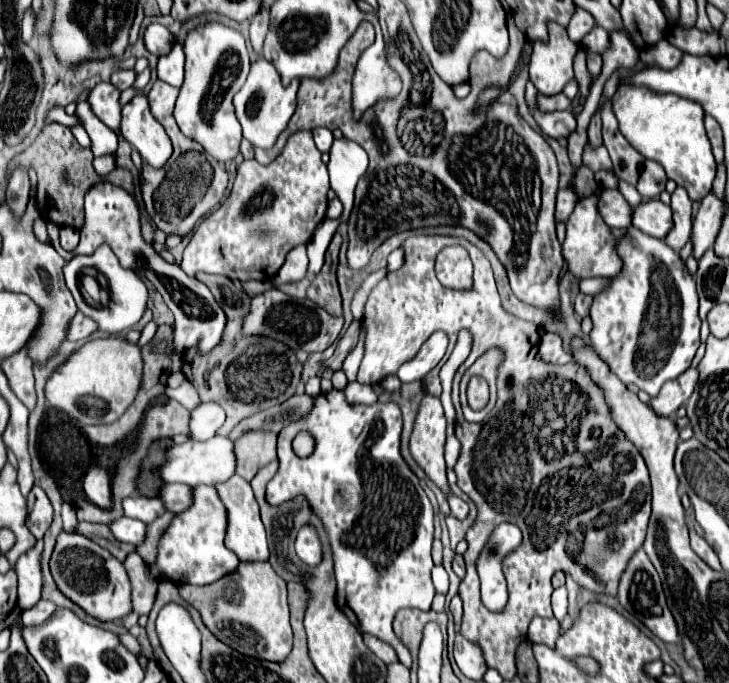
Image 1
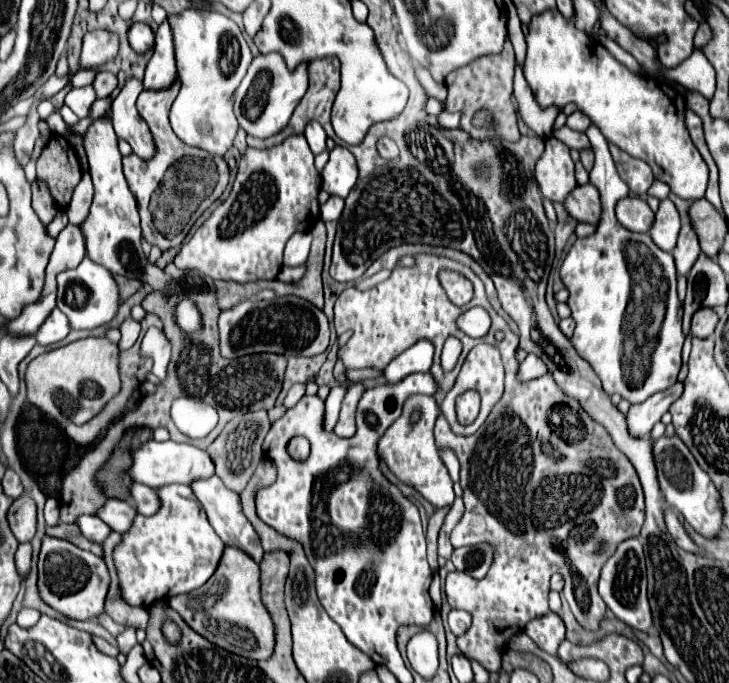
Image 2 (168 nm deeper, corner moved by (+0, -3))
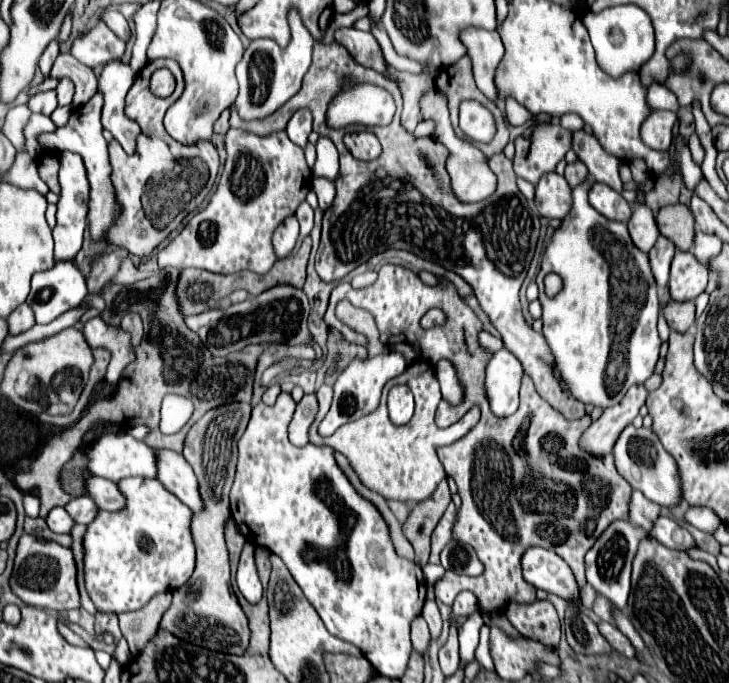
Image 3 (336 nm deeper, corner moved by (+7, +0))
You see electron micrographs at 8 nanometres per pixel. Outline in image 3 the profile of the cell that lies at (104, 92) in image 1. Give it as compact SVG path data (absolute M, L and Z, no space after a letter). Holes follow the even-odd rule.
M61 78L59 86L57 86L57 98L59 98L59 106L67 106L73 100L73 82L69 78Z

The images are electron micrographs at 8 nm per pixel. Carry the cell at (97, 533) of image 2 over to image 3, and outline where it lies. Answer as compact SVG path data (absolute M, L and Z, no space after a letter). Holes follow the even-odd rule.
M59 506L53 508L53 510L47 514L45 522L47 522L47 526L49 526L53 532L57 532L57 534L69 534L69 530L71 530L71 526L73 526L71 516L69 516L63 508L59 508Z

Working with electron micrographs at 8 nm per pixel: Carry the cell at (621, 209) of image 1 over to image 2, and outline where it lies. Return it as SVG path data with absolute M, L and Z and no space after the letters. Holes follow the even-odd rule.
M590 183L588 185L578 185L572 191L572 195L566 199L564 205L566 205L568 213L582 223L596 225L600 221L600 211L602 211L600 193Z

